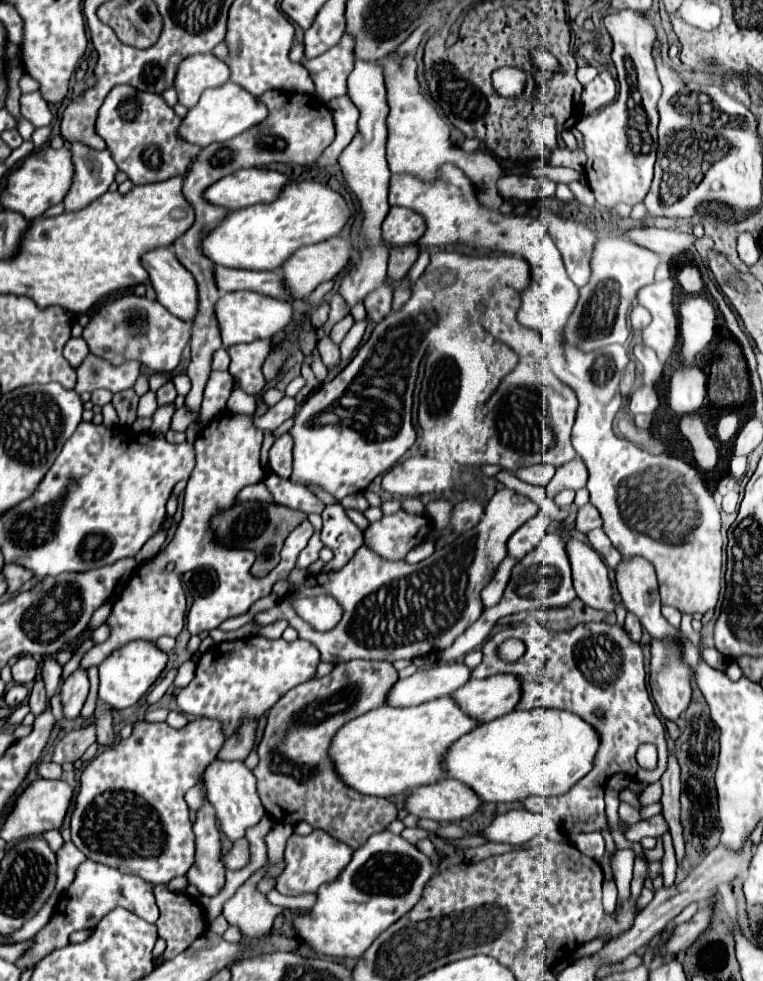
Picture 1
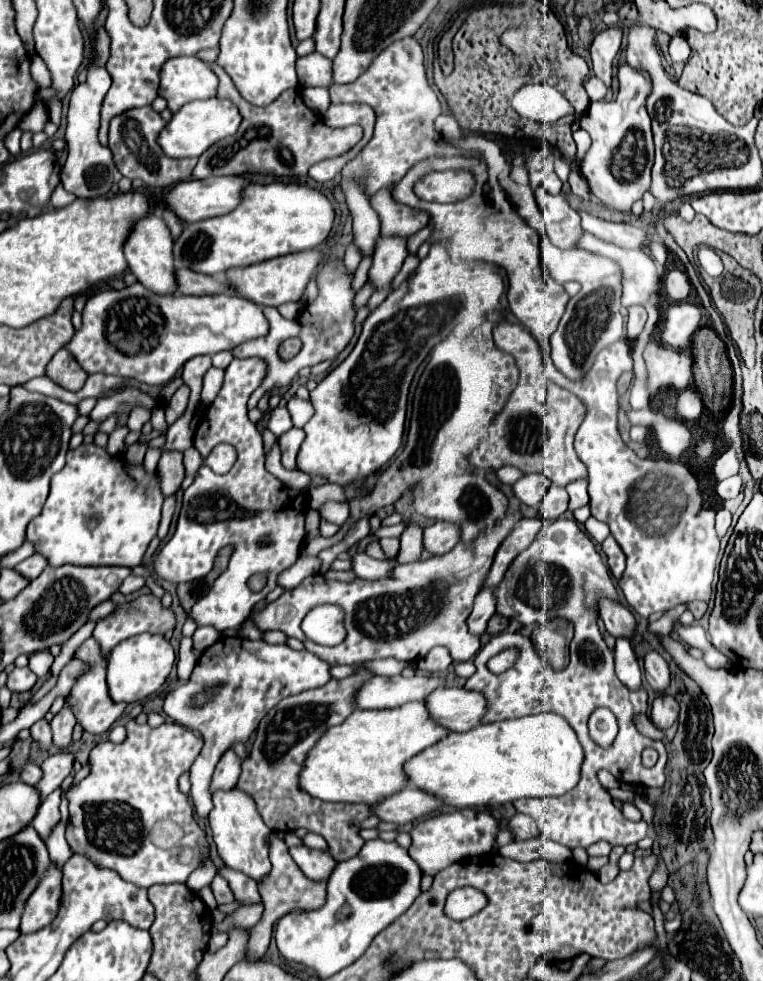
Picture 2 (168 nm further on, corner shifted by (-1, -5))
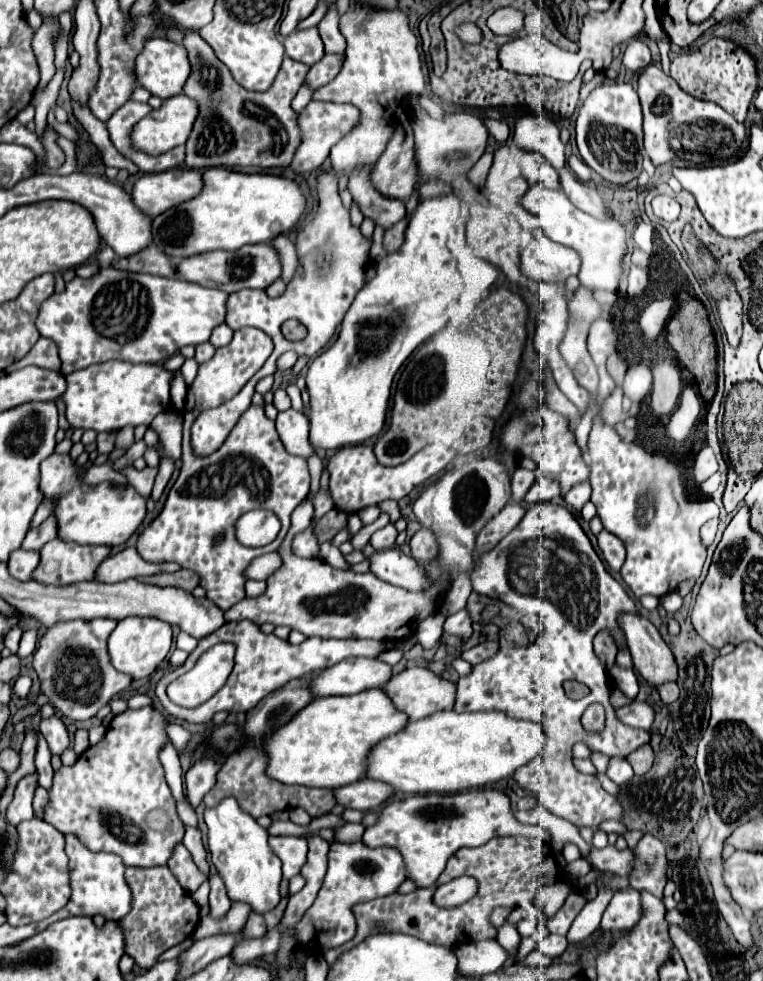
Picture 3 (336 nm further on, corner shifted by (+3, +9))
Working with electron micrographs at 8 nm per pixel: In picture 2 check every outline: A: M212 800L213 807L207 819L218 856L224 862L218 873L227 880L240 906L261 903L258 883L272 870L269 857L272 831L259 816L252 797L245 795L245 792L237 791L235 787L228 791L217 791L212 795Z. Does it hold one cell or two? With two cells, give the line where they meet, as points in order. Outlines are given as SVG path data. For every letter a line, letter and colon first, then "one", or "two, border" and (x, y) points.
A: two, border (223, 866), (247, 875), (257, 884)

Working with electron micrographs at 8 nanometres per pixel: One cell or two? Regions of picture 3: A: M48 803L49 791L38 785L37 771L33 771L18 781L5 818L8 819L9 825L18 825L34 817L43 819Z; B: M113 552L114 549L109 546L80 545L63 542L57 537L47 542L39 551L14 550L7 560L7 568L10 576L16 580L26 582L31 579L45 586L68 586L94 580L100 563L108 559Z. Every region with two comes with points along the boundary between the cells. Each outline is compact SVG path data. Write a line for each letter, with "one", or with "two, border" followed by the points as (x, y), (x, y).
A: two, border (39, 785), (32, 799), (32, 811), (35, 816)
B: two, border (39, 551), (39, 561), (30, 574), (31, 578)

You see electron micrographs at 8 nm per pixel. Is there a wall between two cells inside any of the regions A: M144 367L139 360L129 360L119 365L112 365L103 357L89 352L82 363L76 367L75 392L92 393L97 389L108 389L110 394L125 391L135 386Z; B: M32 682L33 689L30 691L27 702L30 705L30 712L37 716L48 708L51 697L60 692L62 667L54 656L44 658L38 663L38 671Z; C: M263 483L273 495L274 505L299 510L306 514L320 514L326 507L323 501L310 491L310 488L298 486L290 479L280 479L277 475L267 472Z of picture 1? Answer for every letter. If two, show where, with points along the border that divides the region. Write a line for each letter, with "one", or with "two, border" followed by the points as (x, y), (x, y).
A: one
B: two, border (44, 660), (41, 667), (41, 678), (48, 702)
C: one

